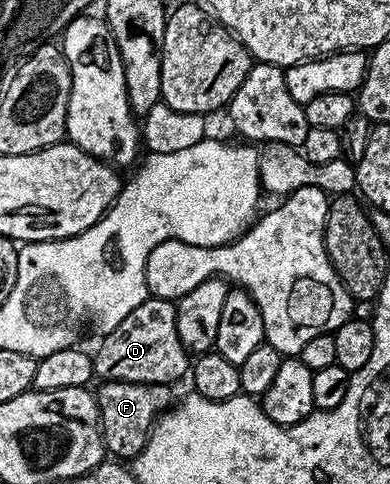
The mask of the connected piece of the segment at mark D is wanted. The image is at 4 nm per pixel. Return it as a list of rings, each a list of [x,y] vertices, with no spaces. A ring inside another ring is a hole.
[[[155,295],[143,301],[114,331],[103,334],[100,350],[94,353],[94,373],[100,381],[133,381],[151,385],[172,385],[190,373],[190,355],[178,339],[176,306]]]

